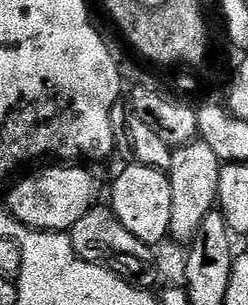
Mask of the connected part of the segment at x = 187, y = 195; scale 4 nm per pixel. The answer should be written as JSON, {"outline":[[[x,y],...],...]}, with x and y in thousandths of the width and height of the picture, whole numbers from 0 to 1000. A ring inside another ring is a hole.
{"outline":[[[810,456],[722,475],[690,498],[677,577],[694,613],[685,777],[698,787],[778,793],[790,757],[806,757],[806,731],[823,731],[823,705],[867,695],[895,548],[899,531],[879,525],[871,498]]]}

